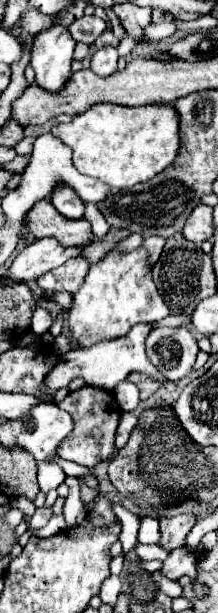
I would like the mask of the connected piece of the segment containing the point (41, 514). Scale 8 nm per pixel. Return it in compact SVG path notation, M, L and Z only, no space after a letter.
M43 506L43 508L37 508L35 510L35 514L29 518L29 528L43 528L47 522L49 522L49 518L53 516L53 512L51 512L51 508L49 506Z

